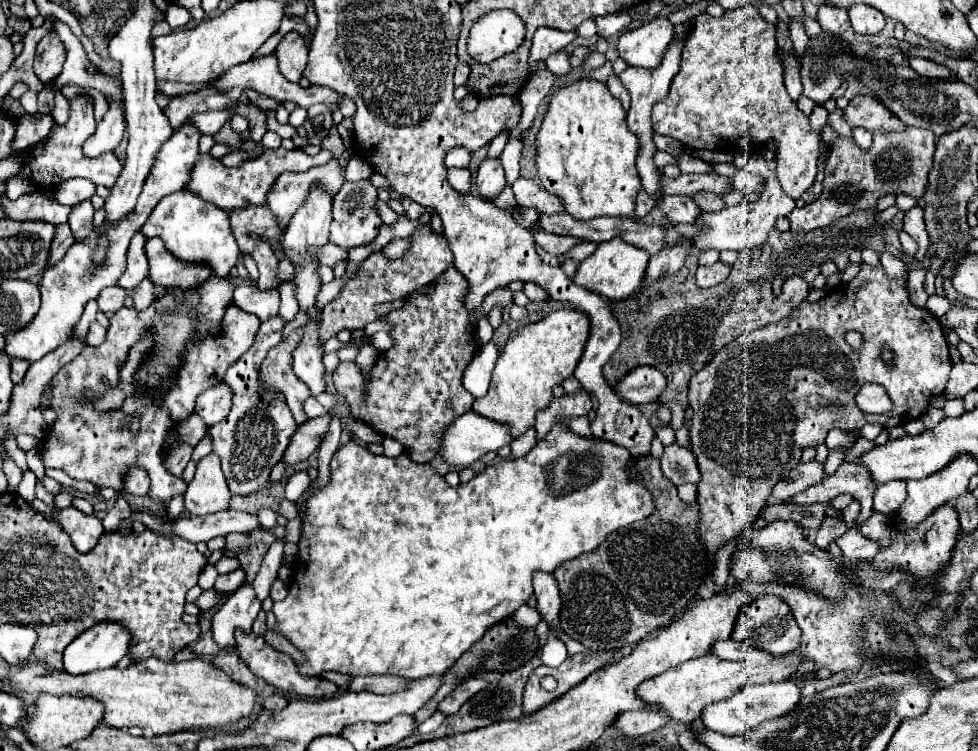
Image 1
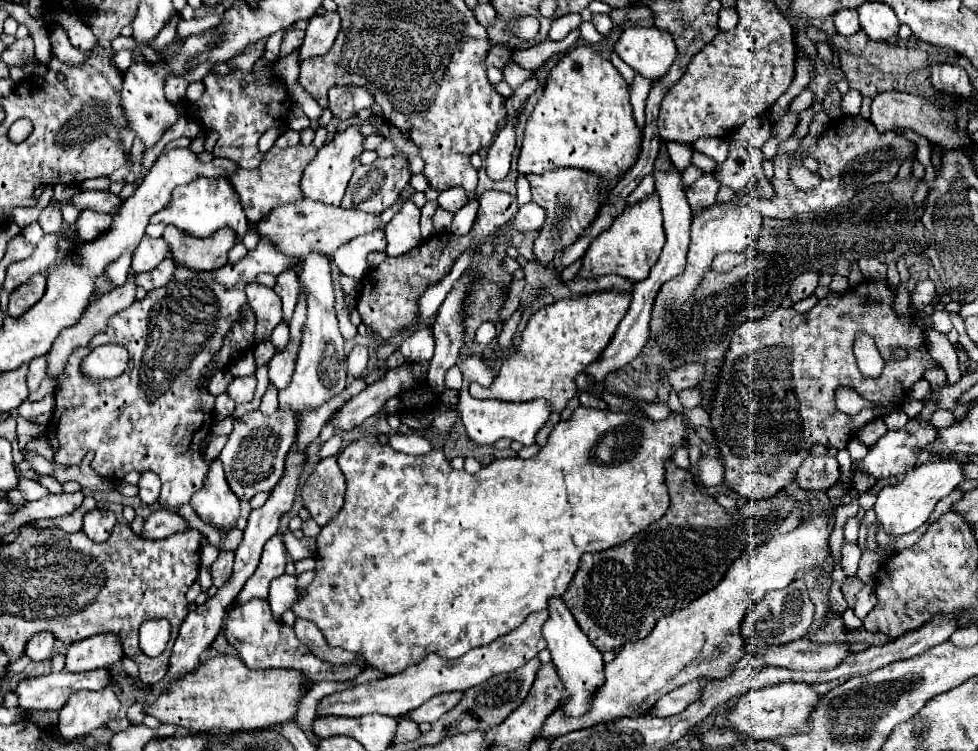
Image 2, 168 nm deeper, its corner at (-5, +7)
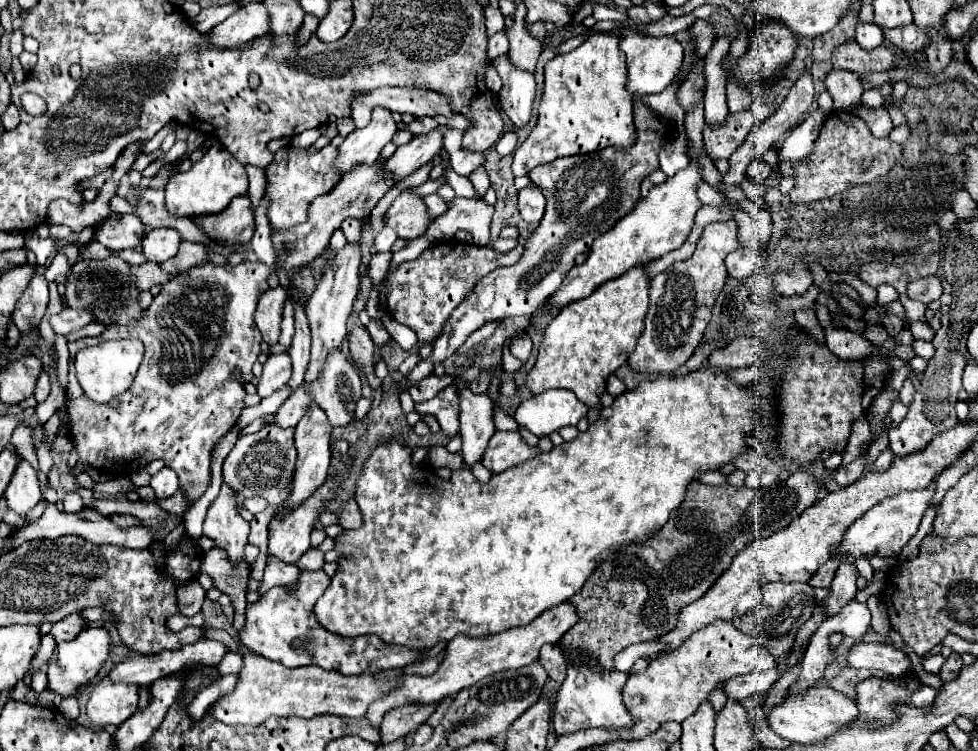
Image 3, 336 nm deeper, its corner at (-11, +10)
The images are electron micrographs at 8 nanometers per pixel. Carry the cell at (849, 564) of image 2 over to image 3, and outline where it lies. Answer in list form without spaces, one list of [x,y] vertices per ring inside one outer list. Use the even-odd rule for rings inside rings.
[[[844,561],[840,565],[840,569],[836,571],[836,577],[830,585],[832,595],[826,597],[822,603],[826,605],[826,615],[834,615],[838,613],[848,601],[852,601],[852,597],[856,595],[856,579],[858,579],[858,569],[854,563]]]

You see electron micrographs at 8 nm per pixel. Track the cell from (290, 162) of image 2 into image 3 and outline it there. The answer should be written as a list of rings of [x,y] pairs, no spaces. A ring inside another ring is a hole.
[[[326,145],[324,149],[296,149],[296,147],[282,147],[276,151],[274,161],[264,169],[266,171],[266,187],[264,187],[264,199],[270,201],[268,205],[268,219],[272,229],[286,229],[288,225],[296,225],[304,221],[306,209],[312,203],[314,197],[320,193],[328,193],[332,185],[336,183],[338,173],[332,169],[332,161],[336,157],[336,147]]]

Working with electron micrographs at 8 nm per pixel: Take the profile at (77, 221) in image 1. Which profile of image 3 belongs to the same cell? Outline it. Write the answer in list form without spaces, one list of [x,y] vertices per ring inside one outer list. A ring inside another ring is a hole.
[[[110,215],[96,227],[96,239],[108,249],[134,249],[142,241],[142,223],[136,215]]]

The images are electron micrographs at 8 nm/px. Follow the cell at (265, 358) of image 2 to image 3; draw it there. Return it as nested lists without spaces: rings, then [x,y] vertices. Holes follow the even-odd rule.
[[[286,353],[268,357],[266,363],[262,365],[262,375],[256,381],[256,393],[260,397],[272,395],[276,389],[286,385],[286,381],[290,379],[290,373],[292,373],[292,363]]]

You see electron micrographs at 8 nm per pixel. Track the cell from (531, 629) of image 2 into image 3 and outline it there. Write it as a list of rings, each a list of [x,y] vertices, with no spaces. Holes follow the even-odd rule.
[[[564,603],[558,607],[548,609],[548,613],[542,613],[532,621],[532,625],[526,625],[524,629],[508,629],[508,633],[500,633],[500,637],[484,637],[484,641],[472,641],[472,637],[454,637],[446,649],[444,649],[444,659],[438,665],[438,669],[432,675],[404,675],[402,685],[396,685],[396,689],[390,689],[384,693],[384,697],[376,699],[370,707],[366,717],[372,721],[372,725],[380,725],[384,713],[390,709],[418,703],[418,705],[428,705],[434,701],[442,701],[448,695],[456,695],[458,691],[472,687],[476,681],[482,677],[488,677],[492,673],[504,671],[504,669],[520,669],[528,663],[534,663],[538,659],[540,647],[544,643],[558,643],[562,635],[576,625],[578,615],[572,609],[572,605]]]

